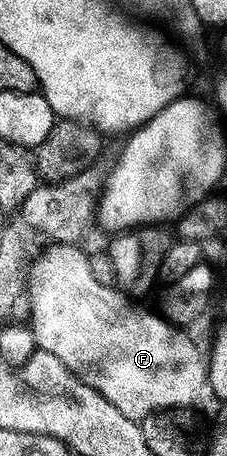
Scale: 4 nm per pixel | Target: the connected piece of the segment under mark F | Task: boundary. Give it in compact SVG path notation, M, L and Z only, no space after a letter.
M52 244L49 252L41 251L39 255L33 259L26 273L26 287L28 290L28 312L32 320L30 327L36 339L37 349L41 352L49 352L54 354L54 358L58 358L68 369L75 375L79 376L94 390L98 390L105 396L114 406L118 406L118 410L122 410L122 414L126 414L126 418L137 422L143 421L144 417L149 416L152 412L162 412L165 408L186 408L195 405L195 400L199 398L208 388L208 365L206 363L205 353L200 353L200 348L187 336L187 331L181 330L177 325L164 319L163 315L151 312L148 308L139 308L135 299L129 298L119 287L102 285L94 278L91 270L91 262L89 253L83 252L83 247L74 244Z

